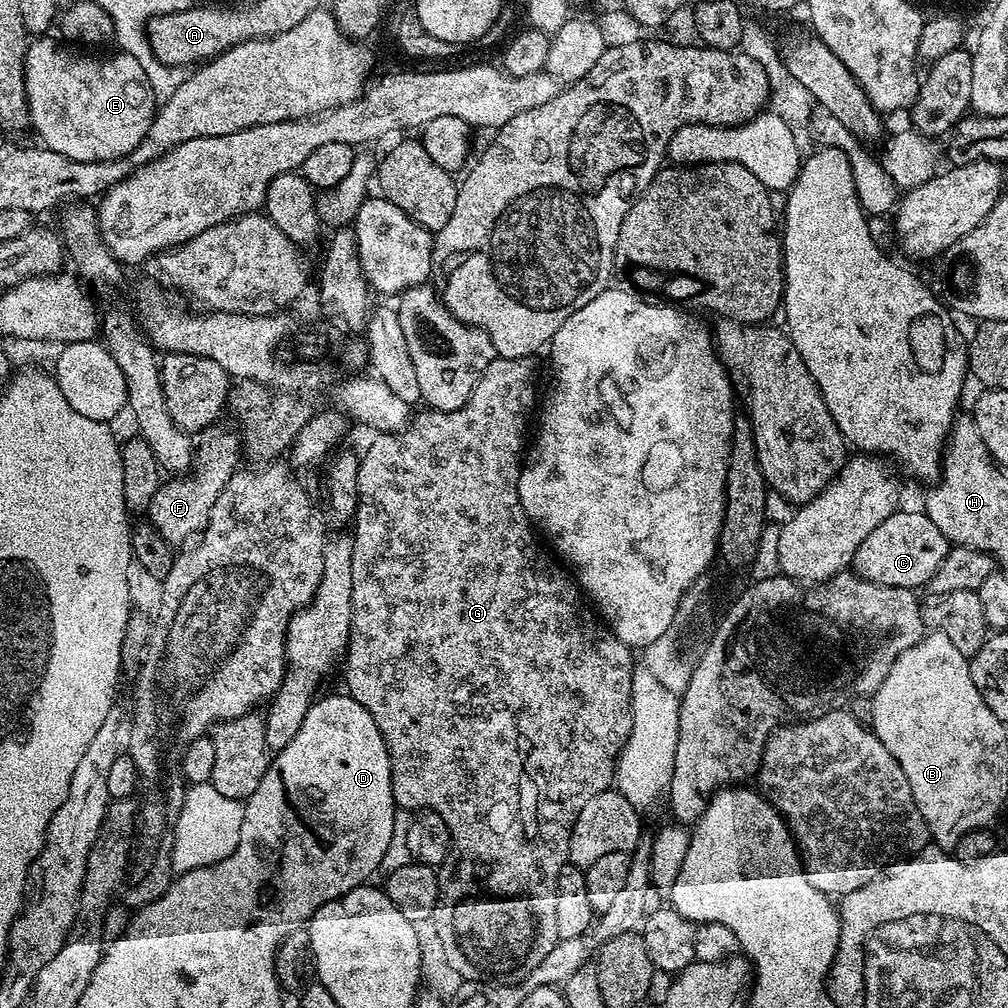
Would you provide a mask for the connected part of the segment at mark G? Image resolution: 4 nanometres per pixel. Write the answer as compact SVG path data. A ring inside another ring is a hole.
M497 358L493 360L490 366L486 366L482 378L478 378L478 386L474 386L474 394L470 394L466 406L462 406L458 410L450 410L449 412L423 410L424 412L418 413L417 416L415 413L400 431L382 432L373 435L374 438L369 442L364 456L362 452L359 457L360 465L358 466L358 498L360 501L356 507L354 517L354 529L356 528L356 532L354 531L352 536L352 624L349 626L346 659L342 664L342 667L344 666L344 684L348 687L345 688L347 695L354 697L362 706L366 706L366 710L370 710L370 718L374 718L378 730L384 735L386 750L388 751L390 766L392 767L392 793L394 794L394 802L397 809L436 812L442 818L442 822L446 822L446 826L452 835L452 852L454 854L449 855L439 869L440 889L438 890L438 902L435 910L432 911L431 918L434 926L438 928L440 941L443 943L443 949L446 950L446 959L463 981L477 980L478 982L490 984L519 984L520 981L527 978L532 970L540 965L542 958L546 958L546 954L550 954L550 950L554 950L554 946L560 940L558 921L555 919L558 907L558 870L562 870L562 866L568 863L568 847L570 846L572 823L578 818L578 810L582 810L582 806L586 806L586 802L590 802L590 798L594 798L594 794L602 794L613 787L616 775L616 759L620 756L625 742L628 741L632 733L630 713L632 711L633 649L622 643L612 633L611 628L598 619L597 613L591 607L588 607L589 609L584 608L584 604L586 605L585 597L582 595L581 589L574 583L573 577L569 573L567 576L559 568L561 565L555 559L552 561L540 549L540 544L536 541L537 533L534 531L534 525L528 519L528 515L522 510L522 502L518 498L518 478L522 467L522 453L526 448L524 435L528 432L528 419L531 416L533 419L534 409L538 404L538 396L536 400L536 368L532 363L533 361L528 358Z

